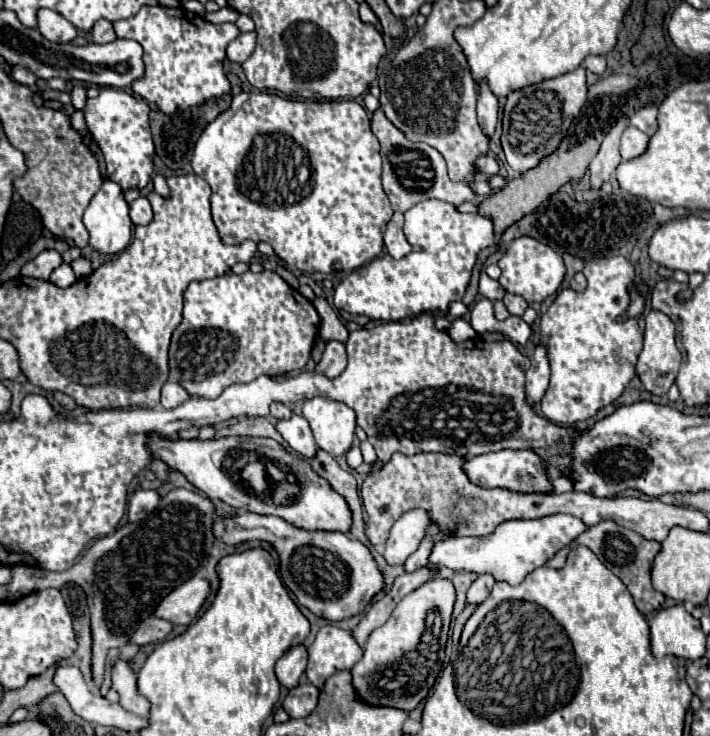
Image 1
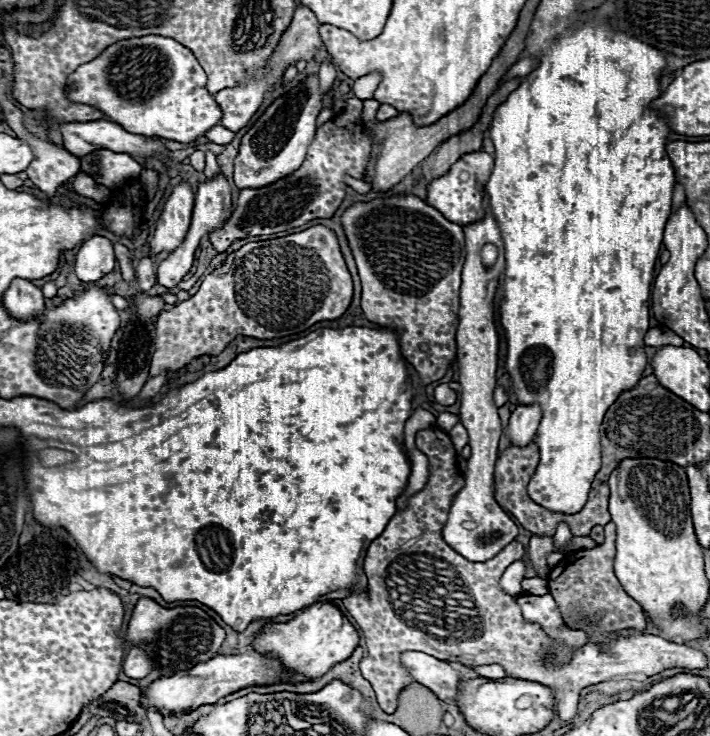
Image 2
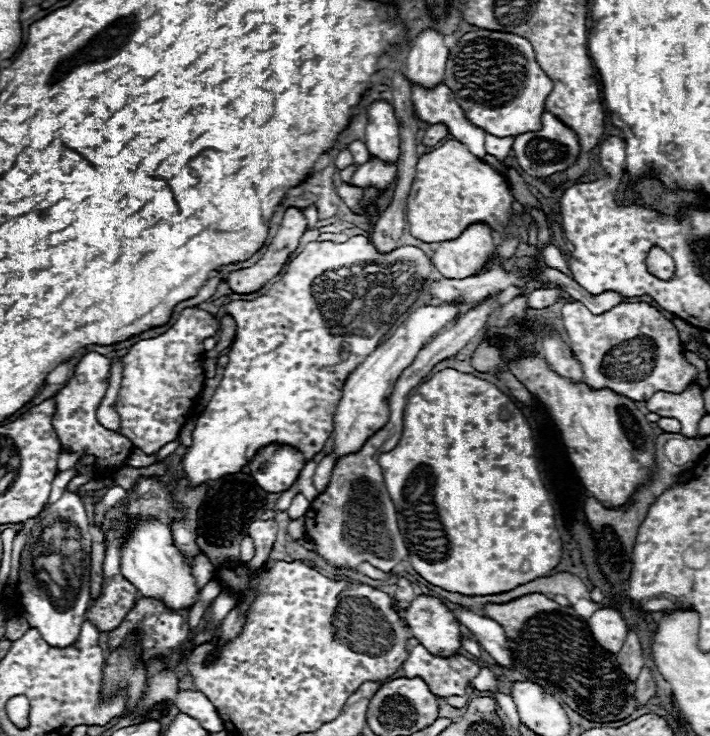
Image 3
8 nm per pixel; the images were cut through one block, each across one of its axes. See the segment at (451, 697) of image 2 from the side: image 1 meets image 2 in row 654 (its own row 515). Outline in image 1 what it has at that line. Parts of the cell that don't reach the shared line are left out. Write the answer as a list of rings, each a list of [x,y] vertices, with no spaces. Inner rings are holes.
[[[416,508],[416,510],[402,514],[390,530],[390,538],[388,538],[386,548],[384,548],[386,562],[392,566],[404,564],[406,558],[410,554],[414,554],[416,548],[420,546],[430,524],[432,524],[432,520],[430,520],[428,512],[422,508]]]

